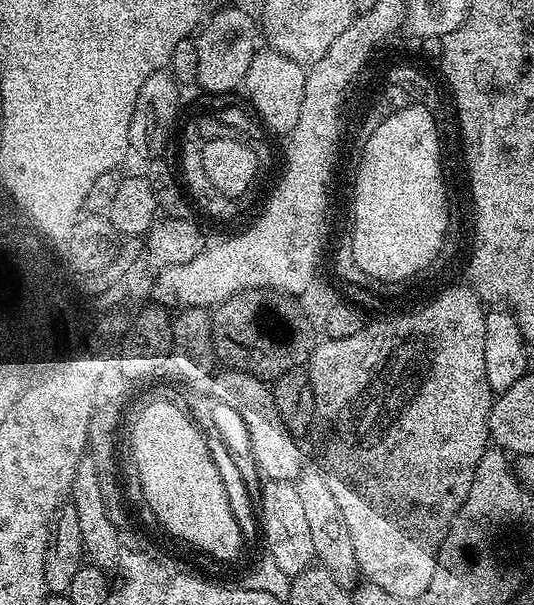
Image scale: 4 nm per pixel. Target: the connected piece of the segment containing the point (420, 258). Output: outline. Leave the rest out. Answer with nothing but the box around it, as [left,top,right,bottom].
[351,111,445,279]

